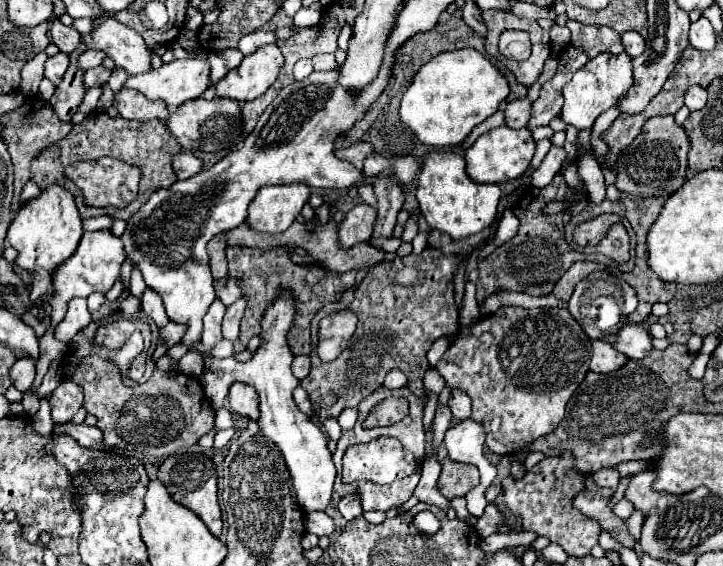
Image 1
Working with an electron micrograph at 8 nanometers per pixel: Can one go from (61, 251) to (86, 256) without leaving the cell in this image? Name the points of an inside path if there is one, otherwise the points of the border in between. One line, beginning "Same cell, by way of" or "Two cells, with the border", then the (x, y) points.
Two cells, with the border (47, 298), (49, 295), (55, 295), (56, 292), (52, 284), (54, 274), (56, 274), (60, 266), (64, 266), (76, 254), (84, 232)

